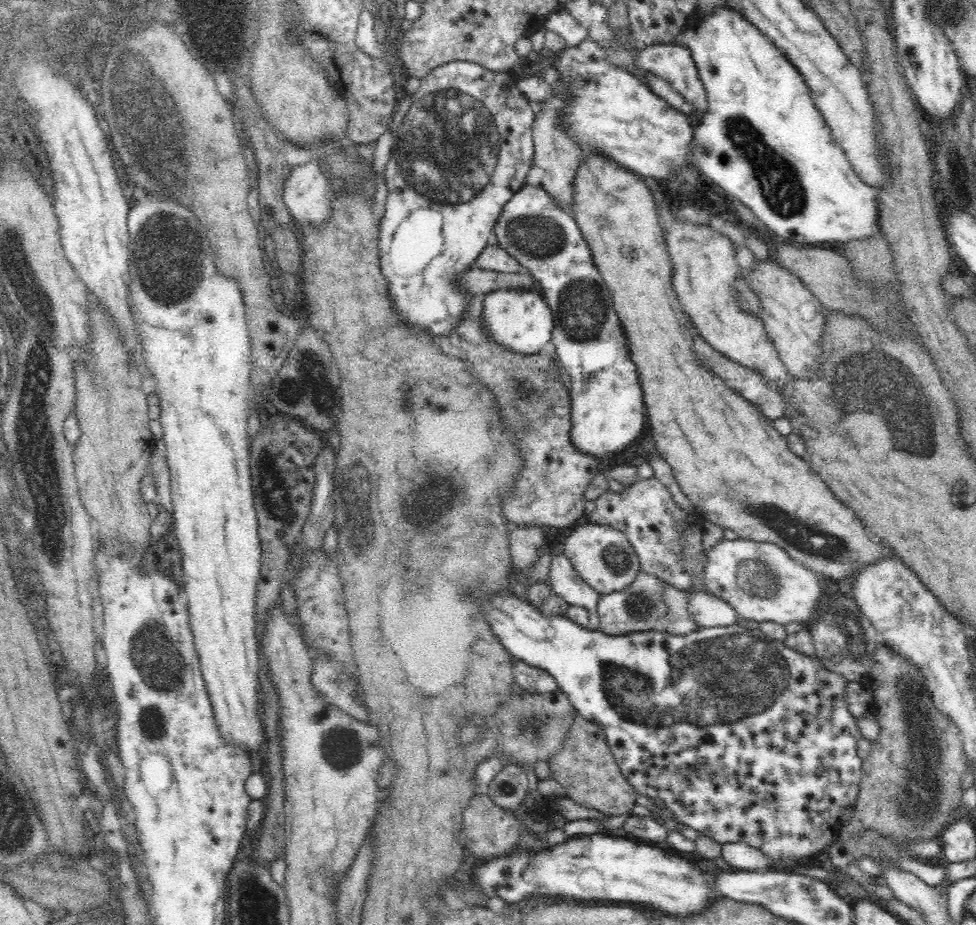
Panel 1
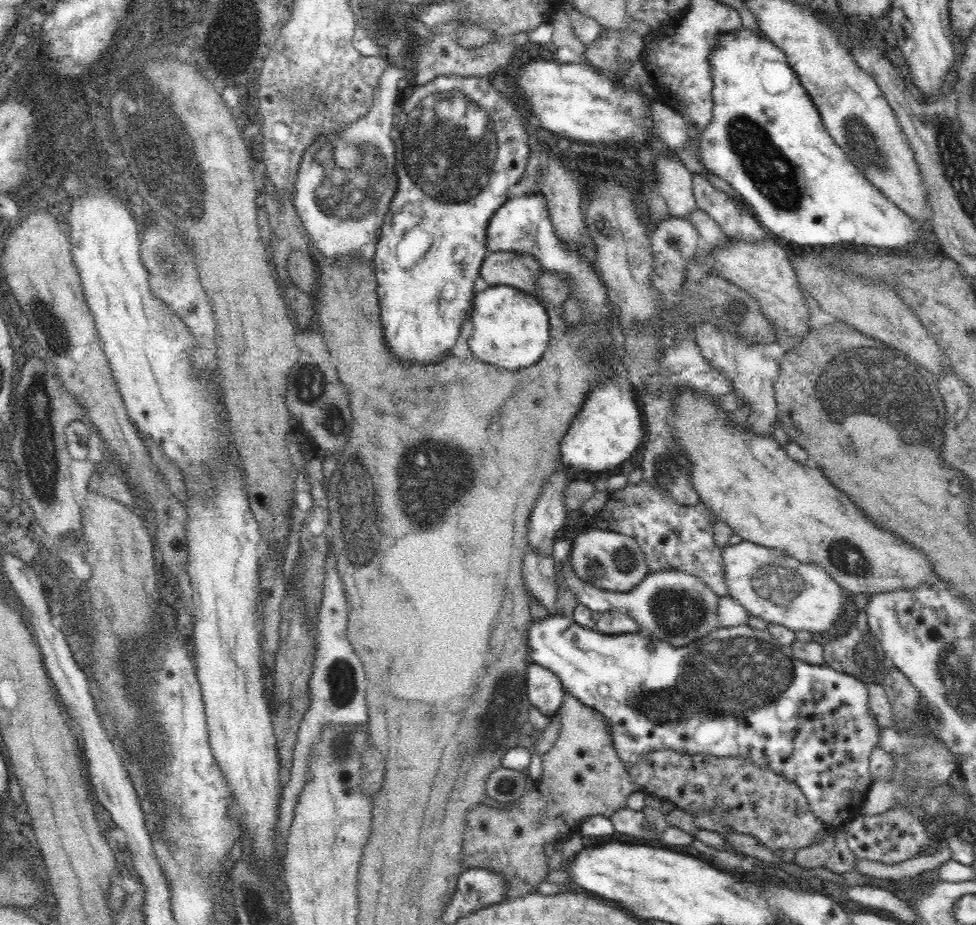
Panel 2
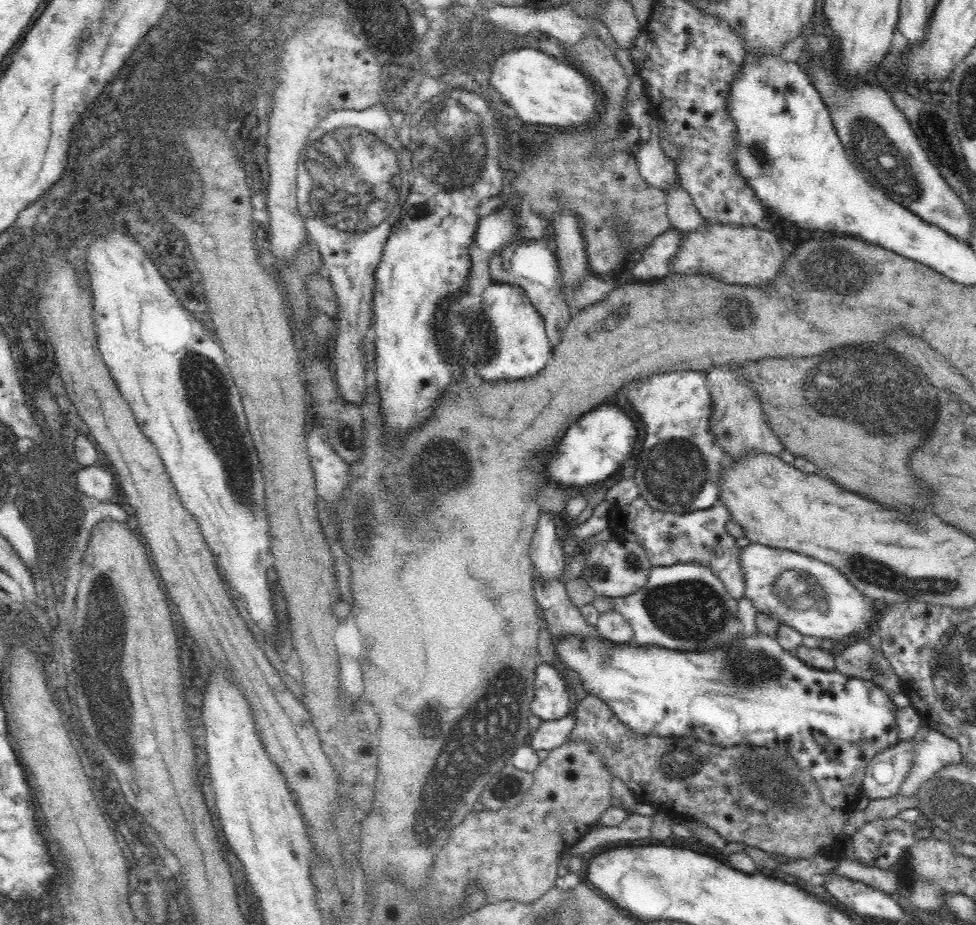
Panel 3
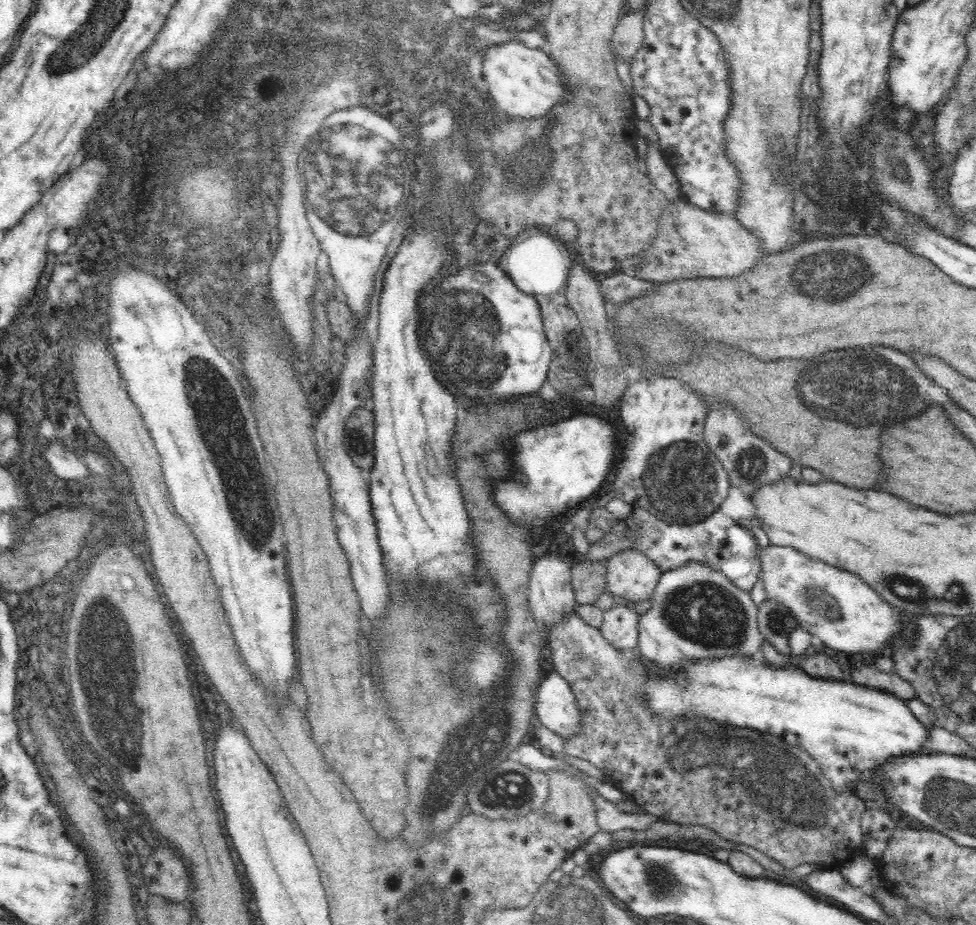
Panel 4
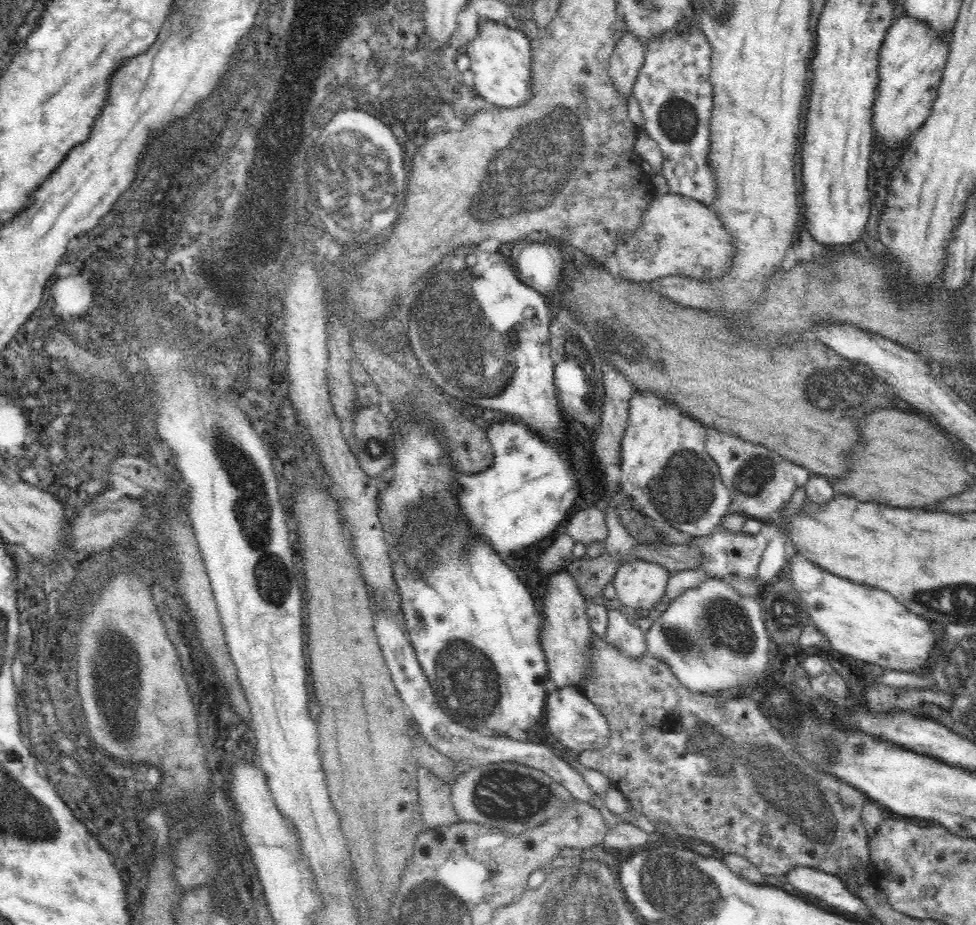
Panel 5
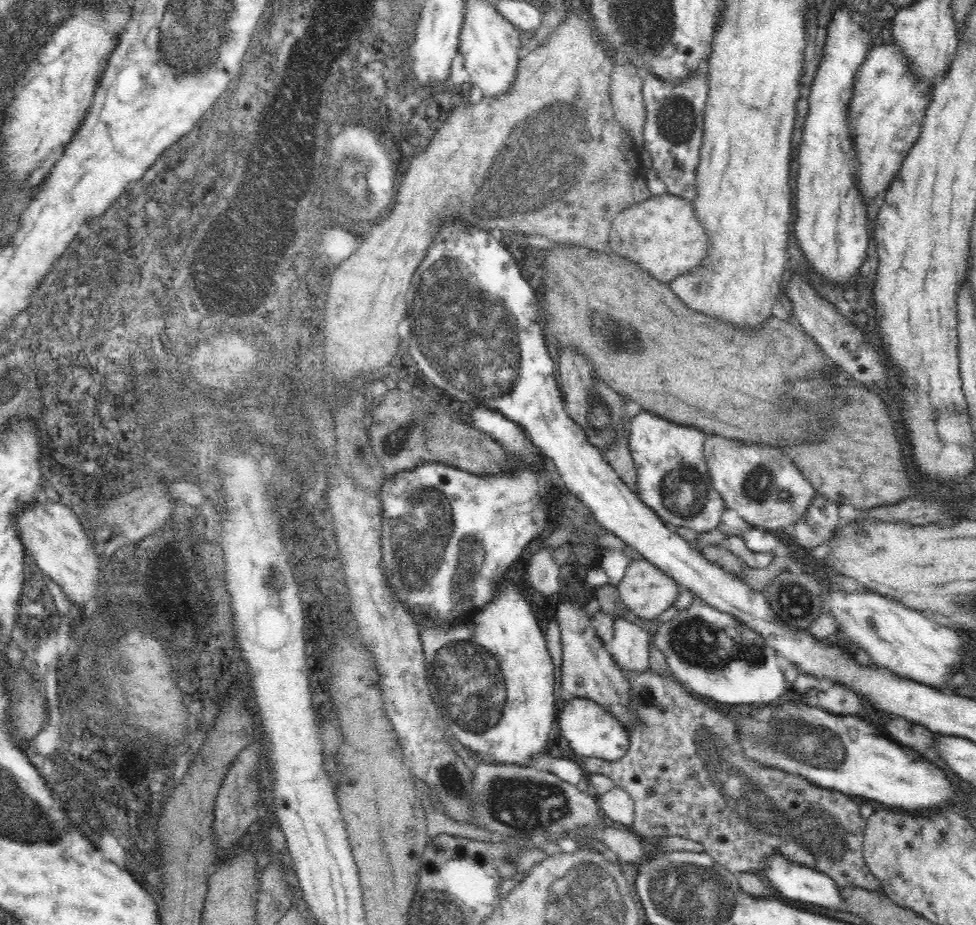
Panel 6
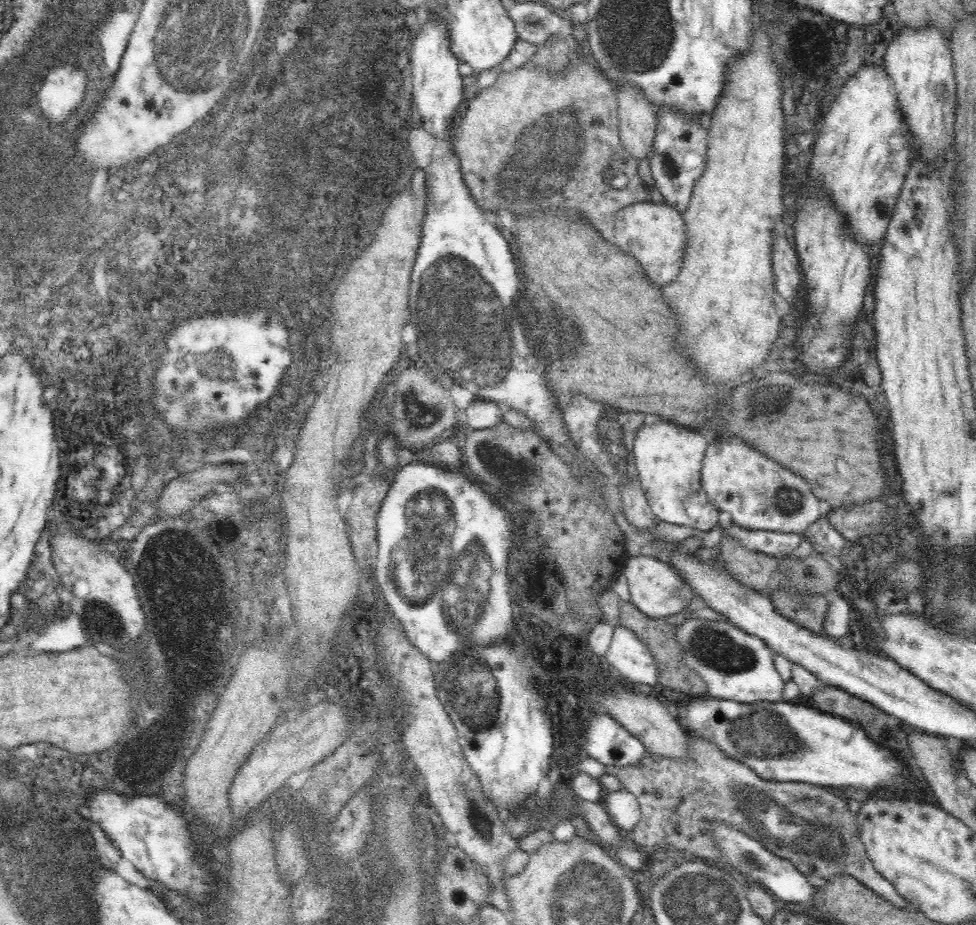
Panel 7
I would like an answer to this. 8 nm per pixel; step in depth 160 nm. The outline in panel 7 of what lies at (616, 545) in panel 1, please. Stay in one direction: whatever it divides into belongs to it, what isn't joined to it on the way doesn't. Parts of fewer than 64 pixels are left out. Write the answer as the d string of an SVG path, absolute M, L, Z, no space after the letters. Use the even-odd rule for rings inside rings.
M638 555L628 557L624 574L627 579L631 602L644 614L652 618L667 617L678 614L687 608L690 600L697 597L690 585L680 577L680 573L670 567L666 561L656 558L654 555Z

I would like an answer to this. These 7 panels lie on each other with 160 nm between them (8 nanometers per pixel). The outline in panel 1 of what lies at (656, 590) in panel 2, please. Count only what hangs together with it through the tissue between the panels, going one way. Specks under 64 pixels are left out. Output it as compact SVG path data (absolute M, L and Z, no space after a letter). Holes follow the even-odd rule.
M549 543L550 547L550 580L554 593L561 596L568 604L584 607L590 611L597 610L601 595L586 585L578 577L572 563L562 552L561 546ZM664 582L664 603L668 607L668 620L666 632L680 635L688 634L698 628L691 614L688 612L688 593L686 590L678 590Z

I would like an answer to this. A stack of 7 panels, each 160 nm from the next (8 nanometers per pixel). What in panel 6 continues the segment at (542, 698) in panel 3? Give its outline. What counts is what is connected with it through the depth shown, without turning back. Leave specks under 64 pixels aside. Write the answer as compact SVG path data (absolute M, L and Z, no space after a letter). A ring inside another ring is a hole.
M580 697L563 700L562 708L557 711L556 721L566 748L570 748L578 757L615 761L623 757L628 750L629 738L626 727L596 701Z

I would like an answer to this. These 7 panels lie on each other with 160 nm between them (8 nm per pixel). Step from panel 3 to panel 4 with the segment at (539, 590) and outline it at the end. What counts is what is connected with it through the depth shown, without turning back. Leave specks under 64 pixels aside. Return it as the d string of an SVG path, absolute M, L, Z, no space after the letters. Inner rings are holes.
M577 611L558 621L550 632L546 632L545 644L550 648L552 664L557 673L568 682L574 693L578 708L582 715L582 726L579 733L573 737L565 739L564 752L576 758L588 760L590 764L603 771L605 784L620 789L624 796L630 799L638 806L638 809L651 818L662 819L666 822L675 822L681 825L698 824L706 826L721 835L722 838L740 844L747 844L779 862L783 868L792 870L800 864L818 864L818 850L832 850L832 856L836 860L844 860L852 856L852 850L861 850L863 841L863 830L861 827L862 813L867 809L866 801L862 800L855 791L836 791L832 783L824 776L820 766L798 746L786 744L783 738L772 736L770 733L760 734L758 730L748 730L748 728L736 728L736 726L720 725L715 720L707 720L701 716L682 716L682 718L664 718L655 714L653 710L645 708L646 702L643 702L643 684L646 679L657 675L640 661L640 659L630 659L624 657L622 651L618 651L610 642L603 638L599 628L588 625L580 617Z

